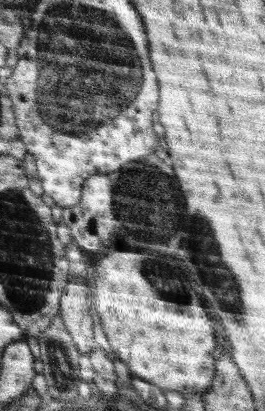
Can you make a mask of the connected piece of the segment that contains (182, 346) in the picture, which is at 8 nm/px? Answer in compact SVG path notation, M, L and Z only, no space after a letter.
M153 250L111 252L97 262L93 290L93 302L111 350L135 376L164 391L182 395L207 392L217 374L211 356L217 346L213 320L173 256Z

